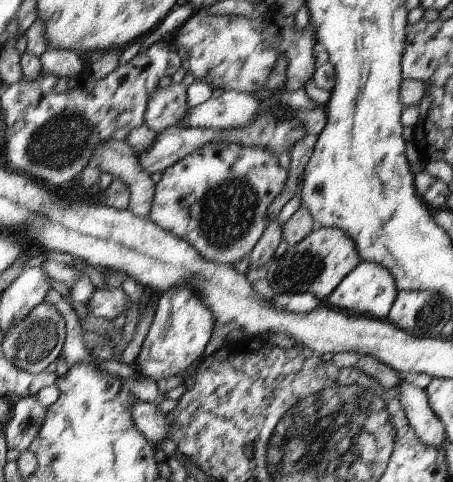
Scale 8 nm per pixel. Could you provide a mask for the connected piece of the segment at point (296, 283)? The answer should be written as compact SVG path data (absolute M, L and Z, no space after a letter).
M338 227L314 229L298 244L288 247L280 257L274 257L267 266L266 278L276 293L312 293L325 303L335 288L362 262L352 236Z

